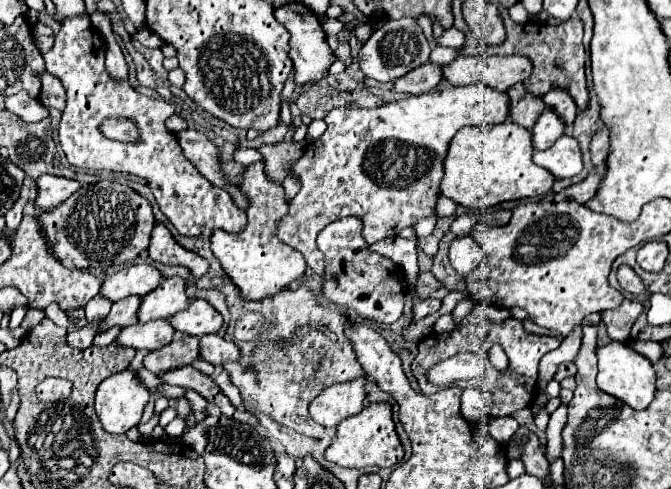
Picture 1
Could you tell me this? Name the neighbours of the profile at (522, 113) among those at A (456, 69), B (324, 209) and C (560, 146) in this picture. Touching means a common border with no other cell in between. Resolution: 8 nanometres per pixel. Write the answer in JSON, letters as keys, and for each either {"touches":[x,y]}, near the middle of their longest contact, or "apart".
{"A":{"touches":[514,84]},"B":{"touches":[508,104]},"C":"apart"}

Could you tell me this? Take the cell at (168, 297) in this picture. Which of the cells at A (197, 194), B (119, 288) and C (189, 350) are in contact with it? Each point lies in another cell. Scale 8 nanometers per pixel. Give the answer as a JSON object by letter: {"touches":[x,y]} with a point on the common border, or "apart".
{"A":"apart","B":{"touches":[153,288]},"C":"apart"}

